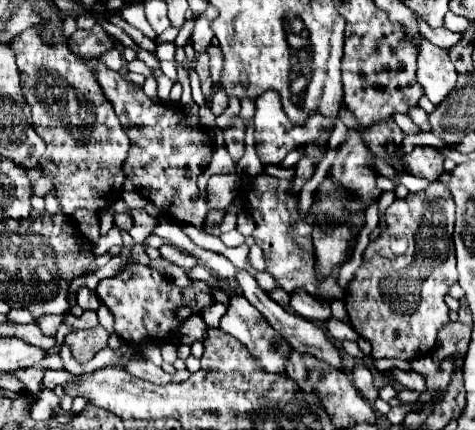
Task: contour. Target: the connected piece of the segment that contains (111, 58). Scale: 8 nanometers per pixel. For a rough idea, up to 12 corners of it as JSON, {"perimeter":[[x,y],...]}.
{"perimeter":[[111,49],[101,57],[109,69],[127,69],[121,51]]}

